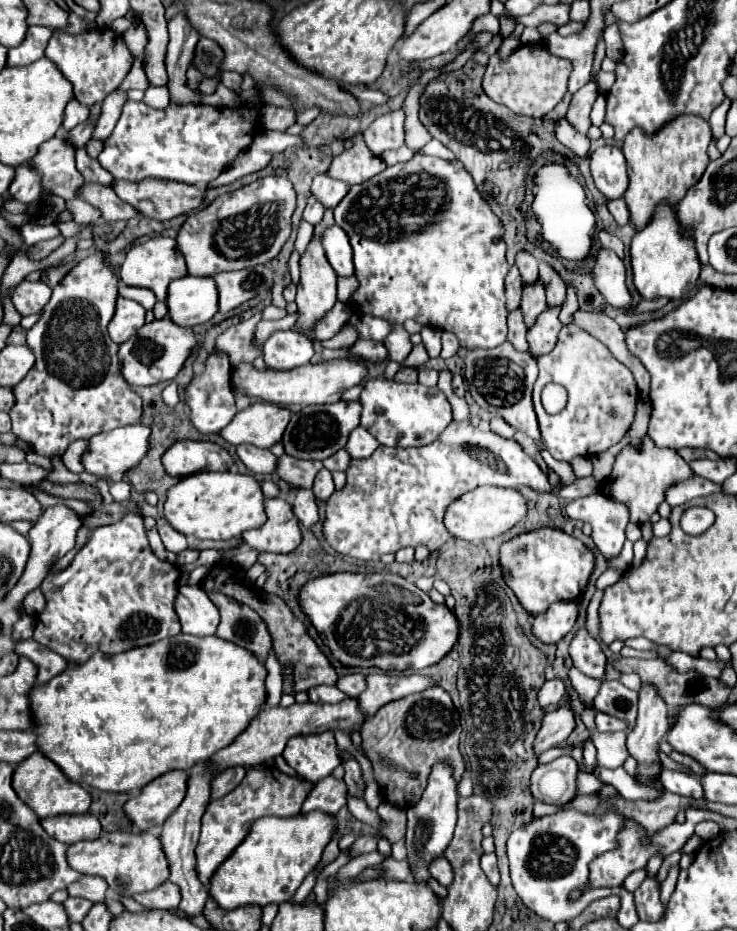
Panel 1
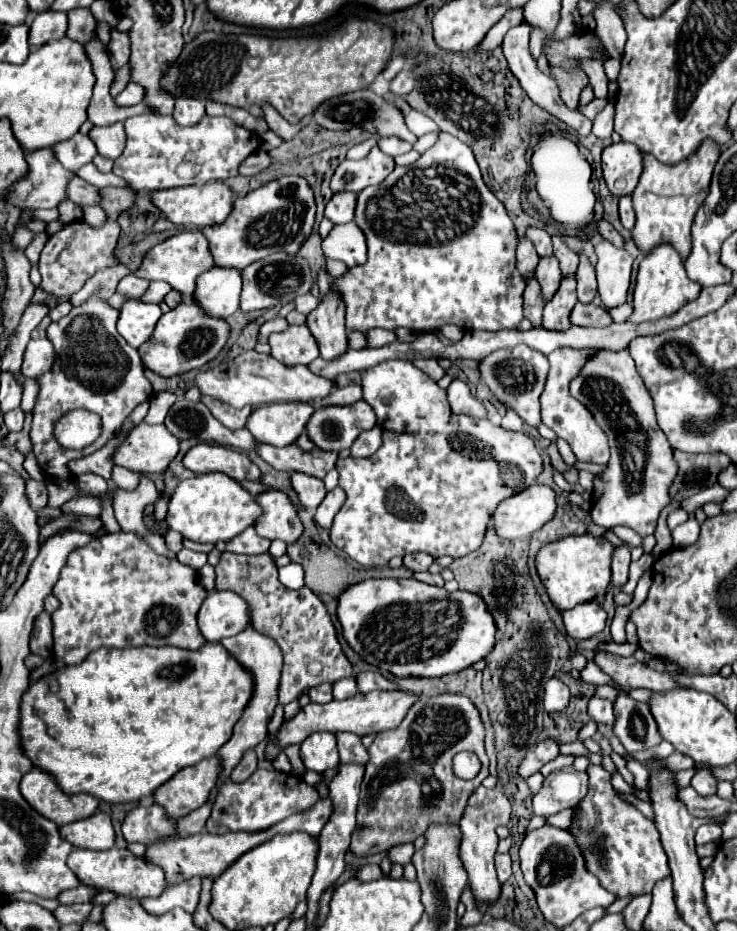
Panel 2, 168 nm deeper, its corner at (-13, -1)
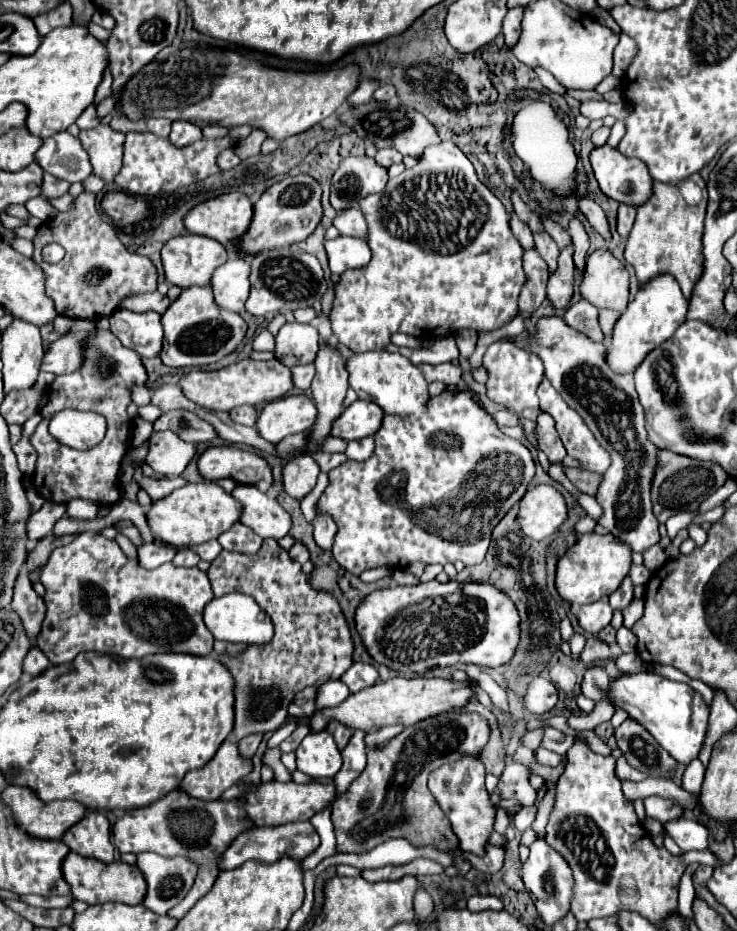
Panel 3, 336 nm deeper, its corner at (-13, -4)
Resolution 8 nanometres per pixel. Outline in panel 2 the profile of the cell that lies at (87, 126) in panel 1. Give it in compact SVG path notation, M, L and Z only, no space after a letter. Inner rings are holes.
M75 133L75 137L69 137L59 145L51 145L51 151L55 153L57 161L71 173L77 173L83 165L91 163L93 157L97 155L91 137L83 133Z

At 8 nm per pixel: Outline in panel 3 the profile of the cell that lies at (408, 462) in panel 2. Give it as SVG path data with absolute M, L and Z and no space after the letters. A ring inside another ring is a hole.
M445 390L443 394L435 396L429 400L427 404L427 412L421 412L419 416L385 416L381 428L375 432L375 452L369 460L363 462L355 462L355 460L347 460L341 466L337 466L335 470L329 472L329 486L323 492L321 500L319 500L319 508L321 512L329 514L335 518L337 522L337 536L335 536L335 544L333 544L333 556L335 560L349 570L351 574L359 576L365 568L375 568L375 566L387 566L387 568L405 568L413 562L425 562L425 564L447 564L447 562L455 562L461 560L465 566L473 566L479 564L489 548L489 540L491 540L491 530L501 522L501 518L513 508L513 504L517 504L523 494L527 492L533 476L535 476L535 462L531 452L527 450L527 446L521 440L509 438L505 434L501 434L493 422L493 418L473 402L473 398L469 396L469 392L461 390L457 394L451 394L449 390ZM449 498L455 498L455 504L451 506L451 518L445 516L437 516L435 520L435 504L437 502L445 502Z

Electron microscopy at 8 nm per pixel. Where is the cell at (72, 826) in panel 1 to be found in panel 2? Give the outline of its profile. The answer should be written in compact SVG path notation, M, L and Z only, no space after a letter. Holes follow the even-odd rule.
M101 811L87 819L63 825L61 837L69 841L73 847L93 849L93 851L107 851L115 843L115 831L111 825L111 817Z

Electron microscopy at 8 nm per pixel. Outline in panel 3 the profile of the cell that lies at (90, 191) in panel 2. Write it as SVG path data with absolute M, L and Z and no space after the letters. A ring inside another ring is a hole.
M51 174L43 176L43 196L45 198L61 198L69 192L69 184L65 180L59 180Z

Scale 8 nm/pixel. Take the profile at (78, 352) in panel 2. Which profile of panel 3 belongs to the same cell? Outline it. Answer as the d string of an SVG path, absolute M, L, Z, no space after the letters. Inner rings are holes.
M95 328L87 336L87 340L83 342L83 366L71 374L55 376L53 384L47 388L47 402L41 408L43 420L37 426L35 434L31 436L31 444L39 454L37 470L33 474L33 486L45 500L69 502L71 498L81 496L95 500L101 506L111 506L121 498L117 490L117 476L131 432L131 420L127 408L133 402L131 390L145 382L147 382L147 370L141 358L133 350L125 348L115 334L111 334L109 330ZM65 408L91 410L105 416L107 434L103 442L87 451L71 450L67 446L61 446L49 434L47 426L51 416Z

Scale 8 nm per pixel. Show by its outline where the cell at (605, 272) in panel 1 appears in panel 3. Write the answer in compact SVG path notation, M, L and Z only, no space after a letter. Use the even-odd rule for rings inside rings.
M599 248L587 258L581 294L597 308L623 312L629 302L629 272L609 248Z

